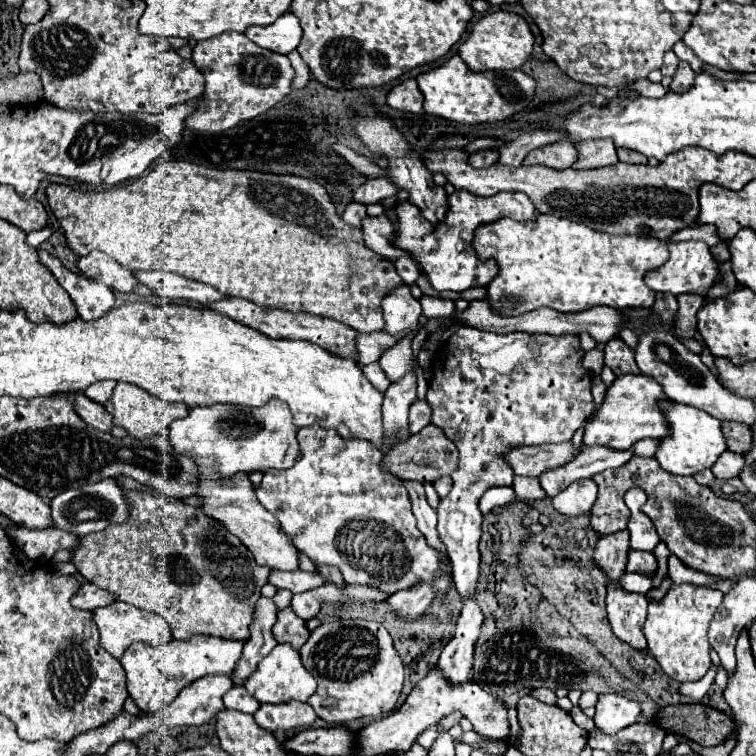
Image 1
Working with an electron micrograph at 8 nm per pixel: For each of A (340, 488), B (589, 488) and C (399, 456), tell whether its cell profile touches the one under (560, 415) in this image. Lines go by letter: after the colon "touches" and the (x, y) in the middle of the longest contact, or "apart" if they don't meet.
A: touches (452, 570)
B: apart
C: touches (452, 441)

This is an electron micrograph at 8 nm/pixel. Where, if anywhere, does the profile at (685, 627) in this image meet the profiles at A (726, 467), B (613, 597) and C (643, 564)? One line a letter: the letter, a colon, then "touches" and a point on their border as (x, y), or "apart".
A: apart
B: touches (643, 625)
C: apart

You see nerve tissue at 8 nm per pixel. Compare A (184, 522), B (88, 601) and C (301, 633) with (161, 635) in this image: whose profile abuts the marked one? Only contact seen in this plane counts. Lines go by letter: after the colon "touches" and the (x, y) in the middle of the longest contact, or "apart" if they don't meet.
A: touches (149, 612)
B: touches (102, 606)
C: apart

